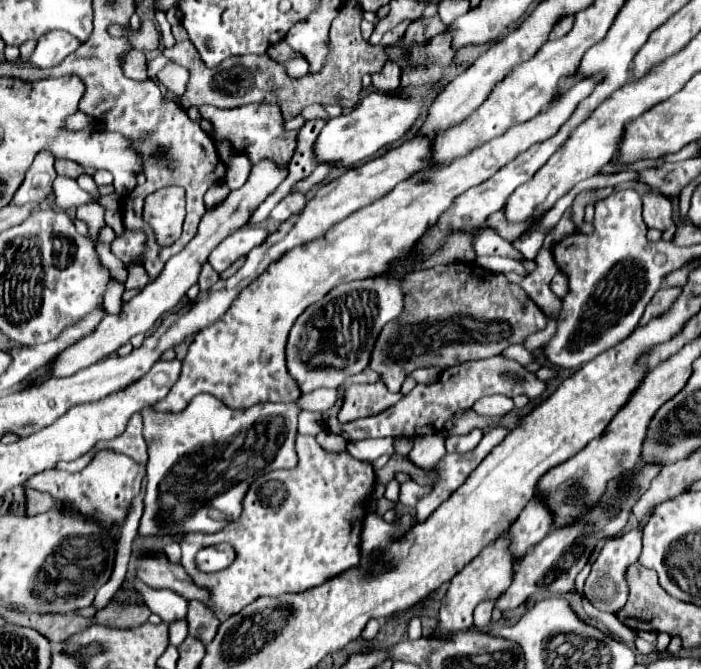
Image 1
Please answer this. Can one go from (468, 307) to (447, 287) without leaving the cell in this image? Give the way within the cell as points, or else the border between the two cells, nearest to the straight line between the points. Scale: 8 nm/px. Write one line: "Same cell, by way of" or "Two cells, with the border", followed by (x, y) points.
Same cell, by way of (454, 296)

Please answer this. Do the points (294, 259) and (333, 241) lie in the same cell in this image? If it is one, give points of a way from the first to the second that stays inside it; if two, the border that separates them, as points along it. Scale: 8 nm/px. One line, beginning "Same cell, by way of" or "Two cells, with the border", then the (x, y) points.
Same cell, by way of (318, 264)

